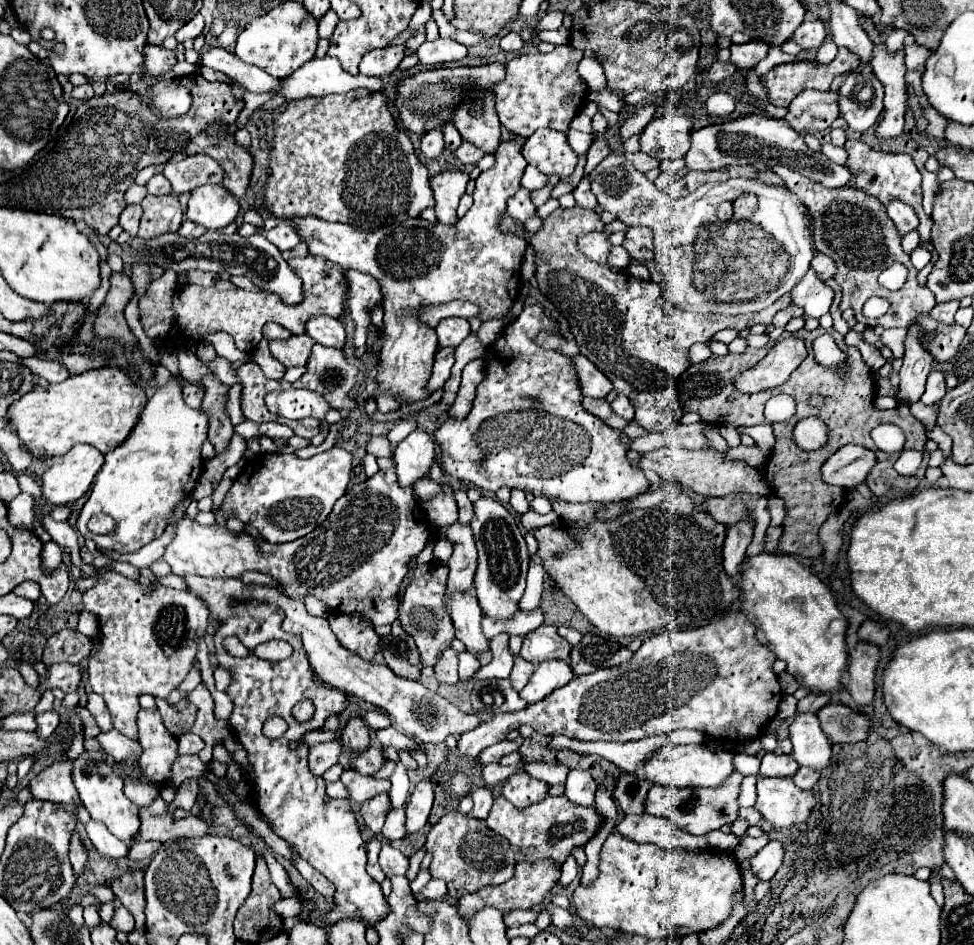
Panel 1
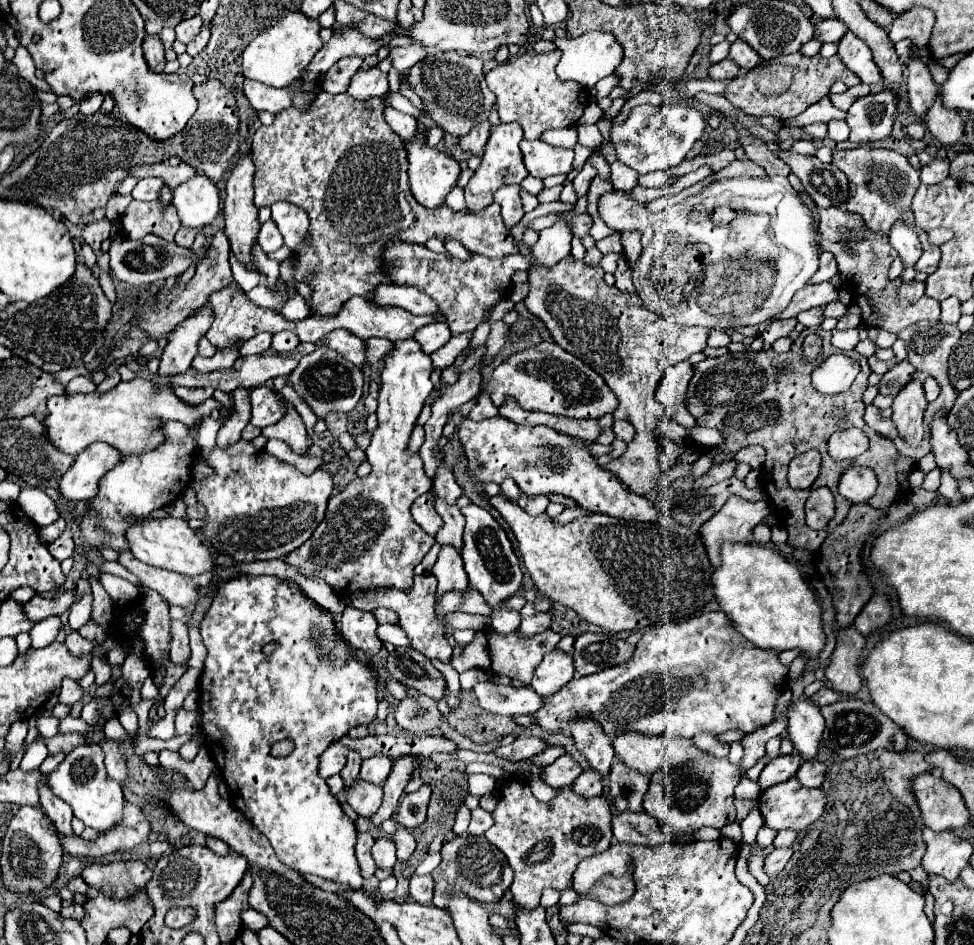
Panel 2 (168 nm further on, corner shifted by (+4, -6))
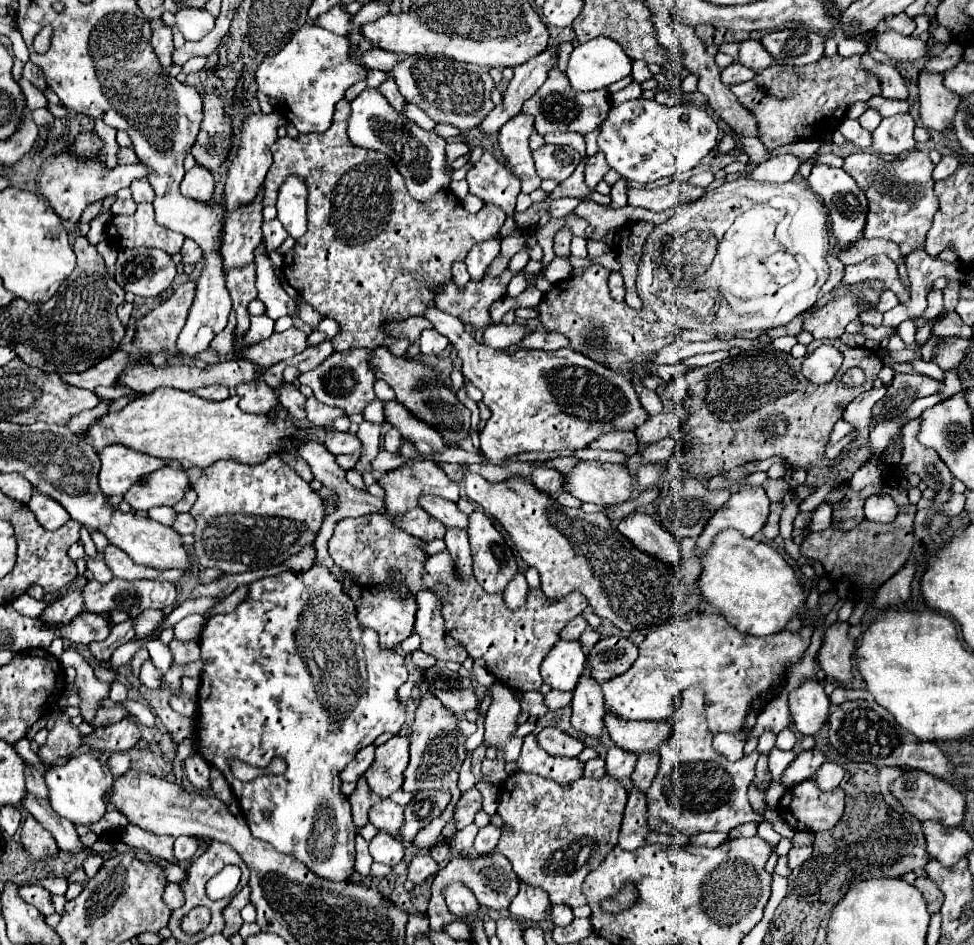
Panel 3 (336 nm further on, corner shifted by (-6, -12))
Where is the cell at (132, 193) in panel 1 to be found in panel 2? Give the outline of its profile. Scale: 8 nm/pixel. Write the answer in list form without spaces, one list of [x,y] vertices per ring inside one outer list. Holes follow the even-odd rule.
[[[113,194],[111,200],[107,202],[107,220],[117,220],[123,216],[125,208],[129,206],[133,198],[131,196],[121,196],[121,194]]]

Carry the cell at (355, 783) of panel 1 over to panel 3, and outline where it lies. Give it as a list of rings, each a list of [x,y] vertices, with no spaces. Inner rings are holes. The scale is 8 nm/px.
[[[385,798],[379,804],[375,804],[369,812],[369,822],[377,830],[385,830],[389,834],[397,834],[403,826],[403,806],[395,804],[393,800]]]

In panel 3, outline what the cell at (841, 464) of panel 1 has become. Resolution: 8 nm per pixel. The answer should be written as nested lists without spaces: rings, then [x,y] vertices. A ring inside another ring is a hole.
[[[879,494],[879,496],[867,498],[867,502],[865,502],[865,518],[867,520],[887,524],[887,522],[895,520],[895,514],[899,514],[899,506],[889,496]]]

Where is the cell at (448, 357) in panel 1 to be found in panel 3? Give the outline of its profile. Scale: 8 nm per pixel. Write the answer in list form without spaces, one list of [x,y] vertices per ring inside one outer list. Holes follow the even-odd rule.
[[[503,322],[491,324],[483,332],[483,342],[491,348],[503,350],[503,348],[509,348],[513,344],[519,344],[523,340],[523,336],[527,336],[529,332],[531,332],[531,328],[527,324],[517,324],[517,322],[509,324],[509,326]]]

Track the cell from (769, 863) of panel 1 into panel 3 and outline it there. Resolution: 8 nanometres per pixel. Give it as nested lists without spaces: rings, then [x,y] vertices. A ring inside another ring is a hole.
[[[799,846],[799,848],[791,848],[789,850],[789,868],[797,868],[801,866],[807,858],[811,858],[811,852],[813,852],[813,846]]]

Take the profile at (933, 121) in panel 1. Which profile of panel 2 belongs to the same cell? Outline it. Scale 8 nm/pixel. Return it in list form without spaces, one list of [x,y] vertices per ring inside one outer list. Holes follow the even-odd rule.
[[[915,58],[907,60],[907,92],[913,114],[923,120],[925,112],[929,112],[933,100],[937,98],[937,84],[933,82],[929,68]]]

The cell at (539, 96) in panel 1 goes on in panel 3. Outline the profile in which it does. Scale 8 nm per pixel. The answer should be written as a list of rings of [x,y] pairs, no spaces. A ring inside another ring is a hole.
[[[557,68],[549,72],[547,82],[523,104],[525,114],[535,116],[535,130],[539,134],[547,132],[577,132],[587,134],[597,130],[603,120],[607,118],[607,112],[611,108],[609,102],[609,90],[593,90],[593,92],[577,92],[571,88],[565,74],[561,74]]]

